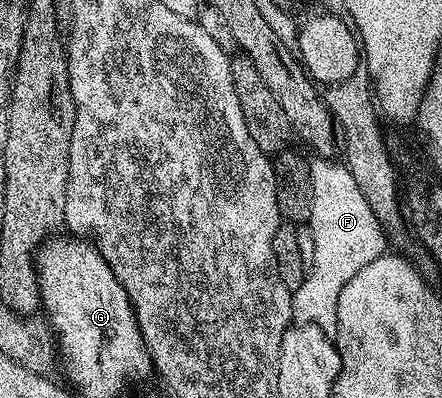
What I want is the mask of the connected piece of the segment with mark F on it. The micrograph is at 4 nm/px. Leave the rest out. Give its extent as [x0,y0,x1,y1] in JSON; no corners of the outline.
[293,158,386,338]

